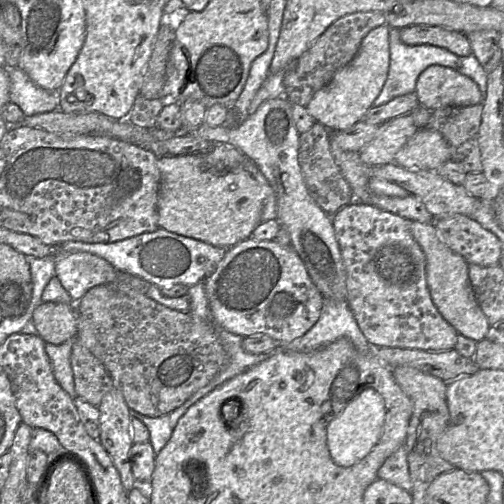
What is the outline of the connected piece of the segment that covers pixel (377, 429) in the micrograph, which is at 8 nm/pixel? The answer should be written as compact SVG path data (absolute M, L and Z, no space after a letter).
M374 389L363 390L343 413L327 425L327 443L334 462L343 467L355 465L366 457L380 439L386 409L382 396Z

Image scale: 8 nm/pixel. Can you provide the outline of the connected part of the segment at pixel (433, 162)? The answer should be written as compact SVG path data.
M421 128L399 150L394 163L406 169L437 171L449 160L451 149L443 135L432 128Z

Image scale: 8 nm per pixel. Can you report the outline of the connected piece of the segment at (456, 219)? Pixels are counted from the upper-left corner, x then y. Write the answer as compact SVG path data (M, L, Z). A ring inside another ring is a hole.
M451 215L433 221L439 239L452 251L461 255L468 264L483 267L498 264L500 257L503 255L499 239L474 219L465 215Z

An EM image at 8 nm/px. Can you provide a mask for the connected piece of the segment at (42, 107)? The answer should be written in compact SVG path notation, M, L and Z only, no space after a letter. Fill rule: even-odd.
M5 67L10 81L10 101L22 110L25 117L58 109L57 93L40 88L19 68Z

